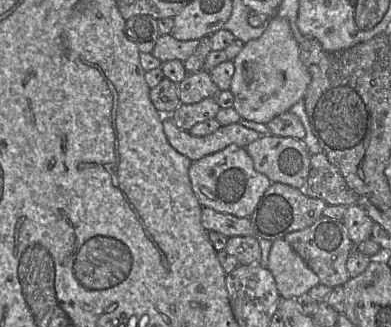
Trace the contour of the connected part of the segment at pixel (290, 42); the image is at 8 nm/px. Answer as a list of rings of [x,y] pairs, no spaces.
[[[271,17],[264,34],[246,43],[233,60],[235,71],[230,92],[234,95],[233,108],[242,119],[267,124],[277,115],[289,112],[297,102],[303,100],[311,76],[299,56],[299,43],[295,39],[290,22],[287,19]]]

